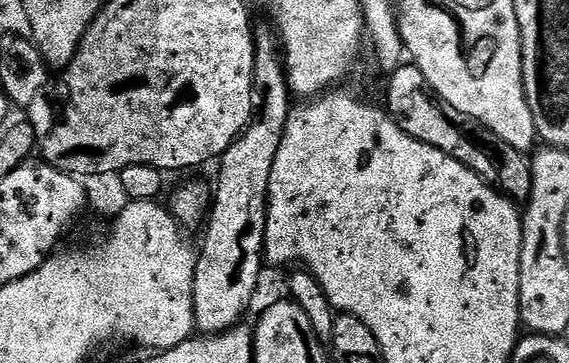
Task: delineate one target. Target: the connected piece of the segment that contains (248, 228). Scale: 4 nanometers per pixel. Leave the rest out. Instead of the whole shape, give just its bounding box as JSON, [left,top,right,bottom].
[195,28,291,335]

